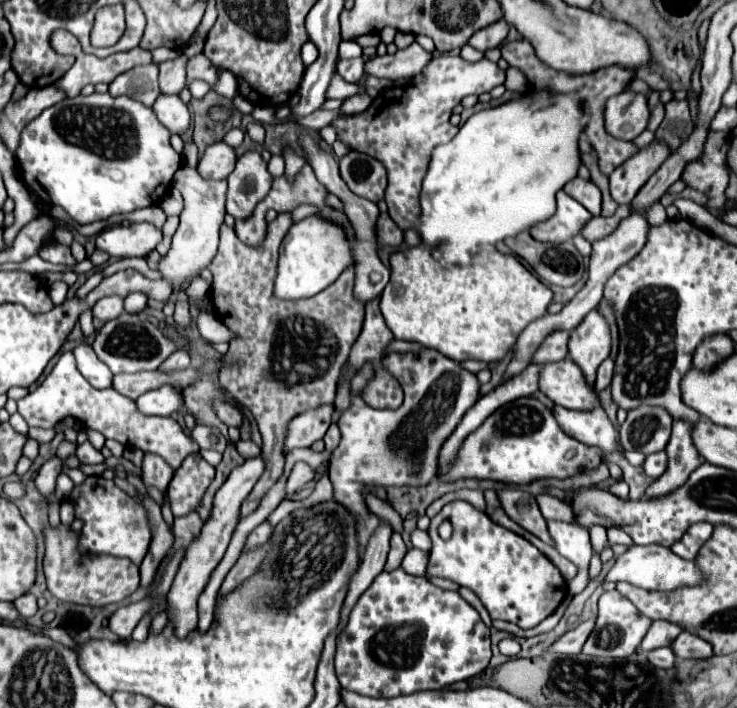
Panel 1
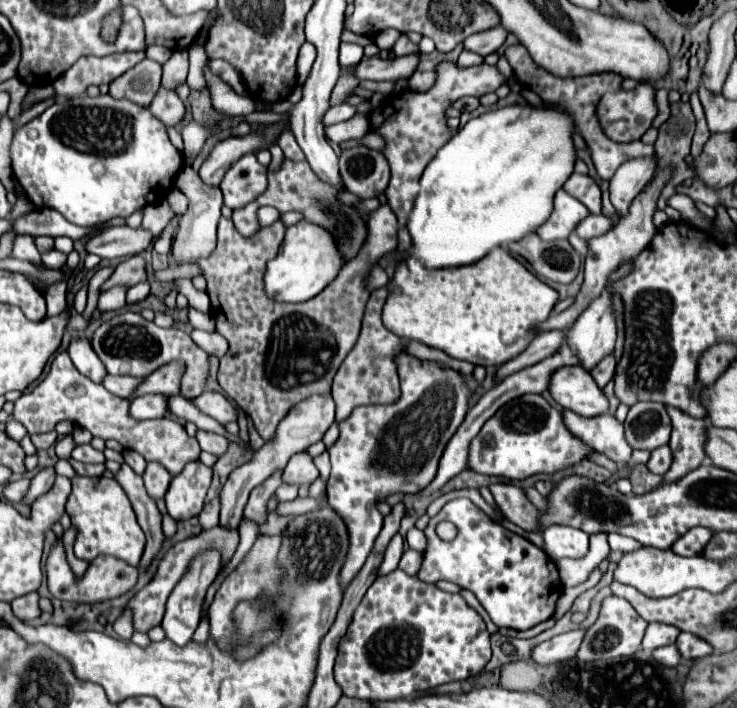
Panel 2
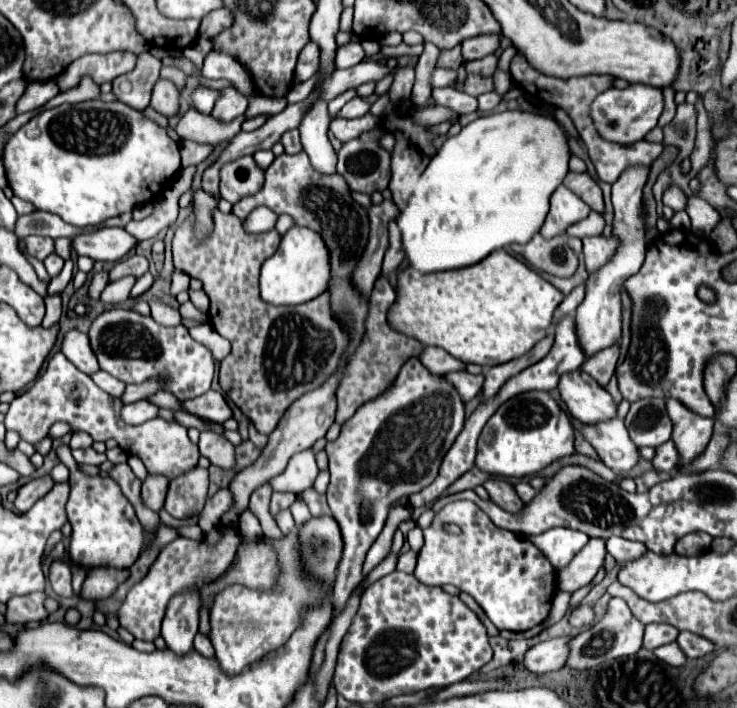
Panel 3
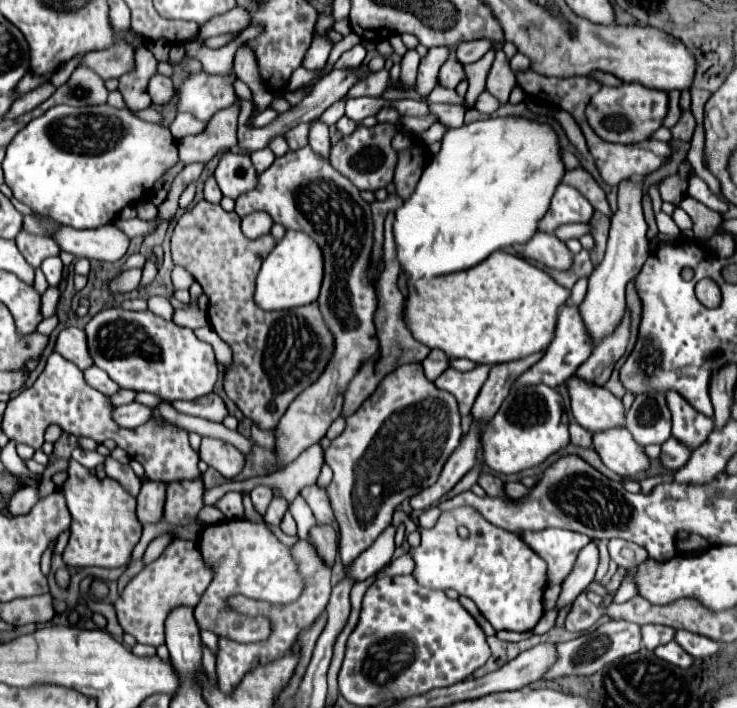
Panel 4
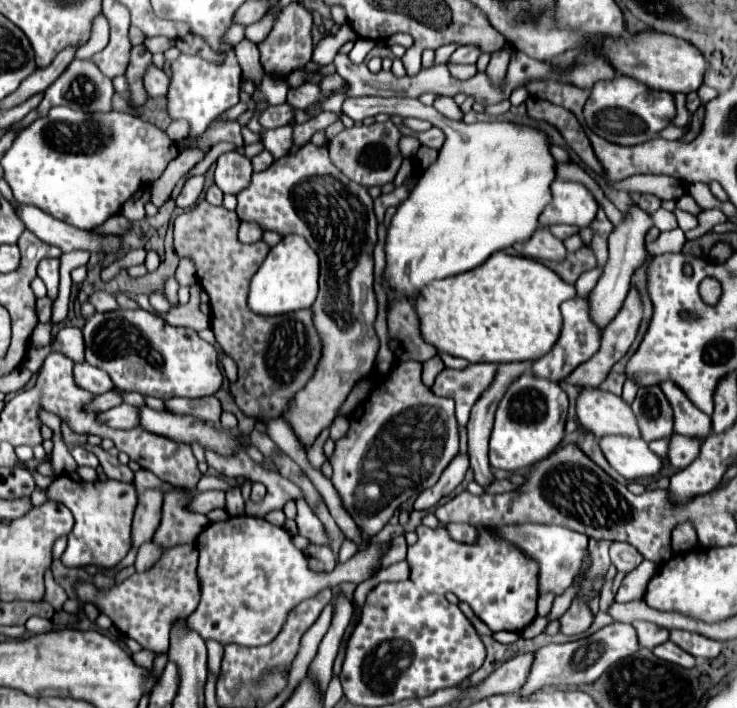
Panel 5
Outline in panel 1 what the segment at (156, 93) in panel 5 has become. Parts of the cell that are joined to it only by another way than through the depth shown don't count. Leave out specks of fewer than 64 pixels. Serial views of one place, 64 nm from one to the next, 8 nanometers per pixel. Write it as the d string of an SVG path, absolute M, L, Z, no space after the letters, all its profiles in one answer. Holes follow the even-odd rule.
M160 94L152 108L154 108L158 120L172 134L184 134L188 130L190 112L188 112L188 106L180 100L180 96L176 96L176 94Z

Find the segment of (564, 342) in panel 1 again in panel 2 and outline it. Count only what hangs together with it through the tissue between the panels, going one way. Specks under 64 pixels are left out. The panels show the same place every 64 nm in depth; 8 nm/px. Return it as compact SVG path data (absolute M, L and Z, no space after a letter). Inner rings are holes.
M550 330L550 332L544 332L542 336L534 338L532 344L520 356L514 356L512 360L508 360L504 366L498 368L498 372L496 372L498 380L502 380L502 378L510 376L512 372L518 372L526 366L538 364L540 360L544 360L548 356L554 356L558 352L564 336L566 336L564 330Z

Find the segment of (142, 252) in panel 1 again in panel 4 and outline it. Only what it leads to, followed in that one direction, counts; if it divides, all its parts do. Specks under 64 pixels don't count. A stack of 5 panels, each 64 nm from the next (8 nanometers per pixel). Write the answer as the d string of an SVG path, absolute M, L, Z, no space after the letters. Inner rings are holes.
M114 224L100 226L94 230L76 230L70 226L60 226L52 236L58 246L78 258L118 262L130 244L130 238L118 230Z

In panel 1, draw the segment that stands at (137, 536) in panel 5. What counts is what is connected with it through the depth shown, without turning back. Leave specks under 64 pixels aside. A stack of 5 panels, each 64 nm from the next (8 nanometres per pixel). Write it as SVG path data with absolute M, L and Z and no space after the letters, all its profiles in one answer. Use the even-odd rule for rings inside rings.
M144 454L142 458L142 478L146 484L156 486L160 492L164 492L174 476L174 470L170 464L156 454Z

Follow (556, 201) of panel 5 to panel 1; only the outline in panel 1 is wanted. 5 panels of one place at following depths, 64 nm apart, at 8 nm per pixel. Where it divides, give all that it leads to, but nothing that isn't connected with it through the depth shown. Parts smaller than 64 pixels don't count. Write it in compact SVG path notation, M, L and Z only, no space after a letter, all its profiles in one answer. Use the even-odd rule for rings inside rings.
M564 190L558 192L558 208L554 216L542 220L530 228L530 234L540 242L566 242L572 240L584 224L592 218L592 214L574 198L570 198Z

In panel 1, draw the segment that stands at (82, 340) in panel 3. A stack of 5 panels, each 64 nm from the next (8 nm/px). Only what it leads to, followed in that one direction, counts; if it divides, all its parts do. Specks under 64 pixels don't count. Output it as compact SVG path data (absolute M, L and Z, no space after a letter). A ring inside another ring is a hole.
M88 344L76 346L74 356L78 362L78 370L92 386L96 386L96 388L112 386L112 372L108 370L108 366L104 362L98 360L98 356L92 352L92 346L88 346Z

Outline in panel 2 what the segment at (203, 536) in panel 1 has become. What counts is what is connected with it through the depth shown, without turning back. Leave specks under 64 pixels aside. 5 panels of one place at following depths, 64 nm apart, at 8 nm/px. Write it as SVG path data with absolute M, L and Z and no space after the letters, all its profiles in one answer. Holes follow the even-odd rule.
M310 396L308 400L294 406L290 410L290 414L280 422L276 438L270 440L268 444L264 444L260 450L256 450L250 462L242 464L240 468L236 468L228 476L228 482L224 484L224 488L220 492L220 522L218 522L218 526L228 528L228 530L236 530L240 520L242 520L242 510L248 502L250 492L258 484L262 484L276 468L286 468L290 456L294 456L298 452L306 452L308 446L322 440L322 436L326 434L326 430L330 428L332 422L334 422L334 400L332 400L332 396ZM204 552L204 556L196 556L196 560L192 560L192 564L188 564L188 572L184 572L184 576L180 578L180 584L176 584L176 588L168 596L162 628L166 632L166 638L170 638L174 644L184 646L192 638L192 634L200 622L200 608L202 608L206 590L214 582L214 578L220 570L220 562L222 562L220 552Z

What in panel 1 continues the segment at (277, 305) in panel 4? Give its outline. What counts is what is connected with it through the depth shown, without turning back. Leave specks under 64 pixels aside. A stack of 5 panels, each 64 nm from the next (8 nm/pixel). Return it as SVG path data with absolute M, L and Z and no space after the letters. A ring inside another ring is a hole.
M308 216L296 222L280 248L278 274L274 280L274 294L284 300L300 300L310 298L324 288L328 288L348 266L352 266L352 252L348 238L336 224L328 224L328 220L320 220L320 216Z

